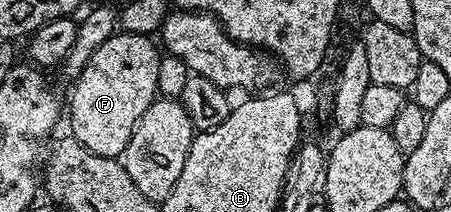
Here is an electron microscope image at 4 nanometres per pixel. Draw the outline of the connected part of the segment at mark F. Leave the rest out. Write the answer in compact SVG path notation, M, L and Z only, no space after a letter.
M120 32L111 36L106 42L102 42L102 46L98 46L98 50L94 50L90 62L86 62L80 75L75 77L73 84L76 85L72 88L71 135L79 144L86 146L86 150L103 156L123 157L126 146L130 142L130 134L134 134L134 126L138 122L138 118L142 118L144 111L158 96L156 90L158 62L162 52L157 45L156 49L151 44L152 42L149 37L129 32Z

